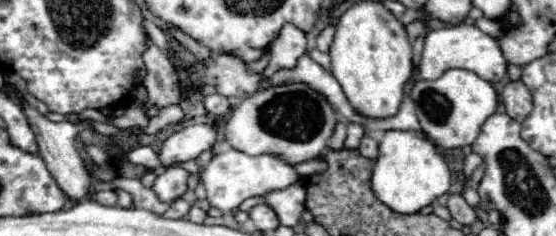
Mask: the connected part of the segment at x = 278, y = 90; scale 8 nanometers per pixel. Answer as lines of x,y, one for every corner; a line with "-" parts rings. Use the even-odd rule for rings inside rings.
290,82
258,90
254,96
242,100
226,124
226,140
232,148
250,154
278,154
290,164
300,164
320,156
328,148
328,140
338,124
338,112
308,88
308,84

